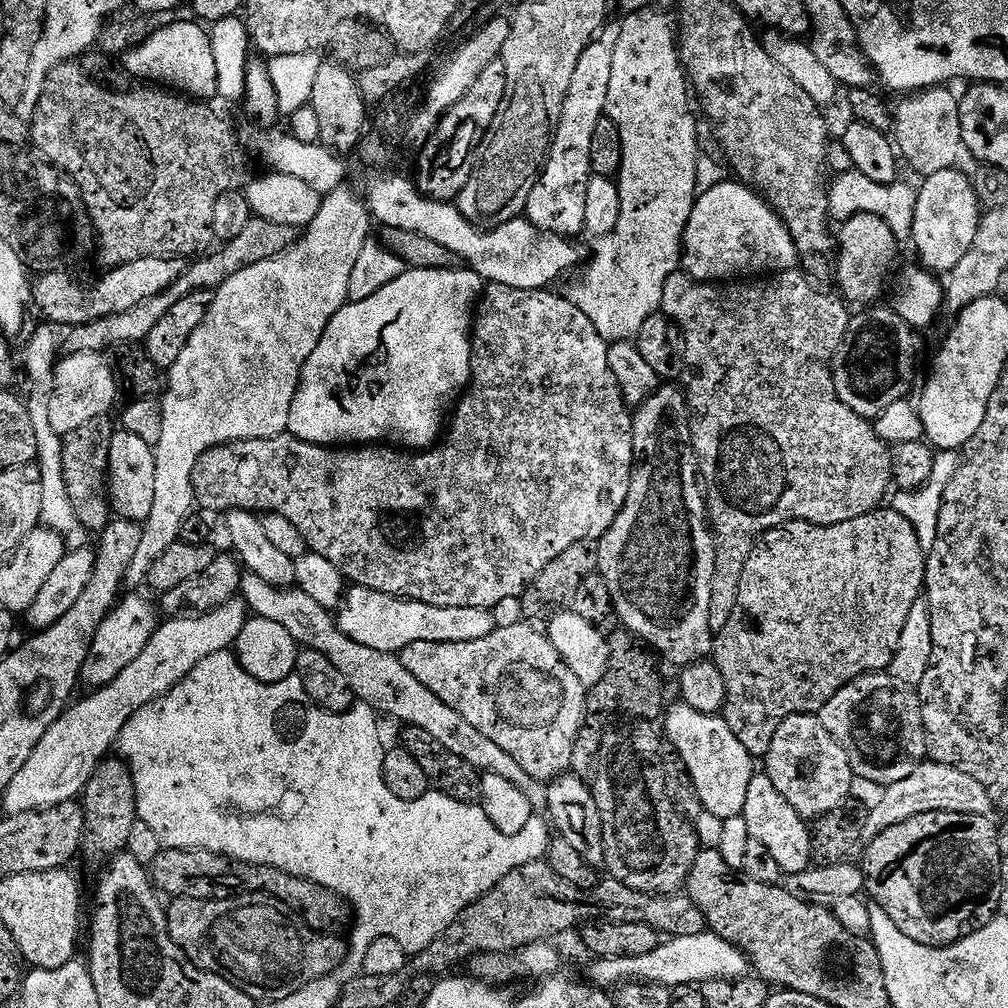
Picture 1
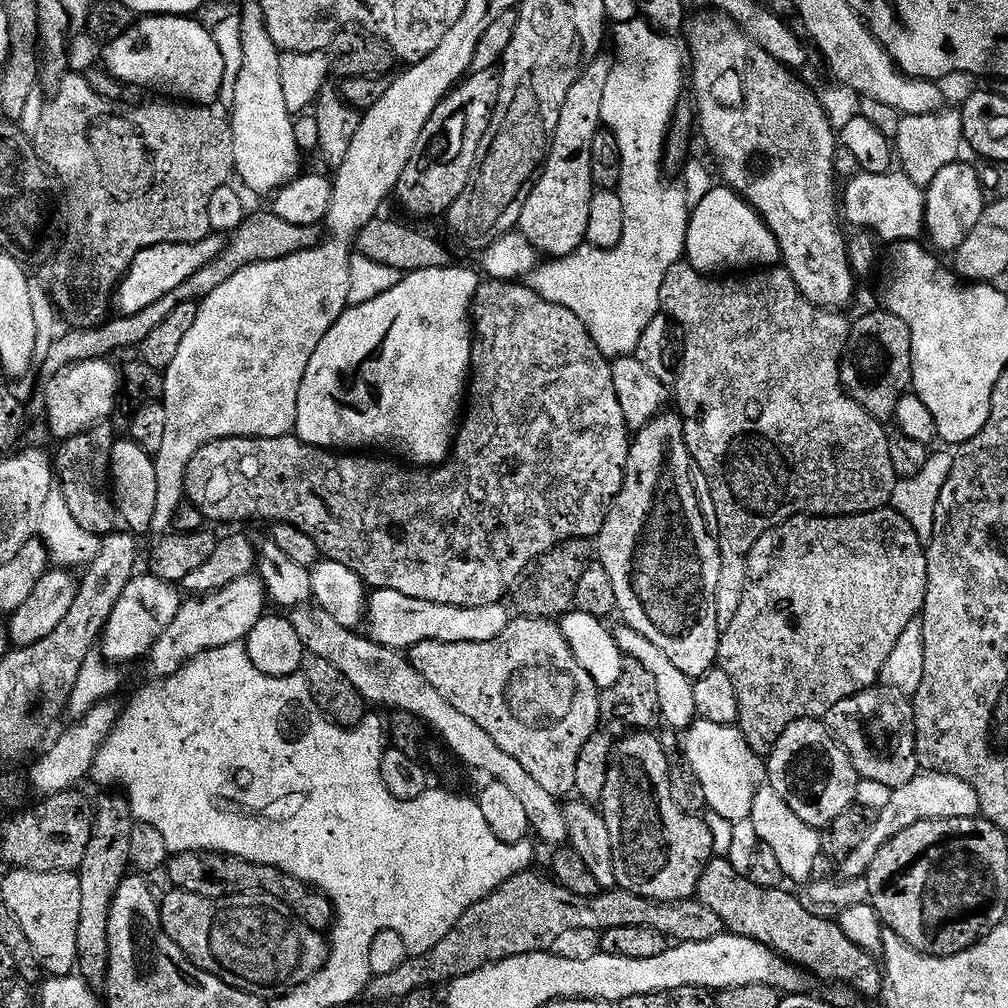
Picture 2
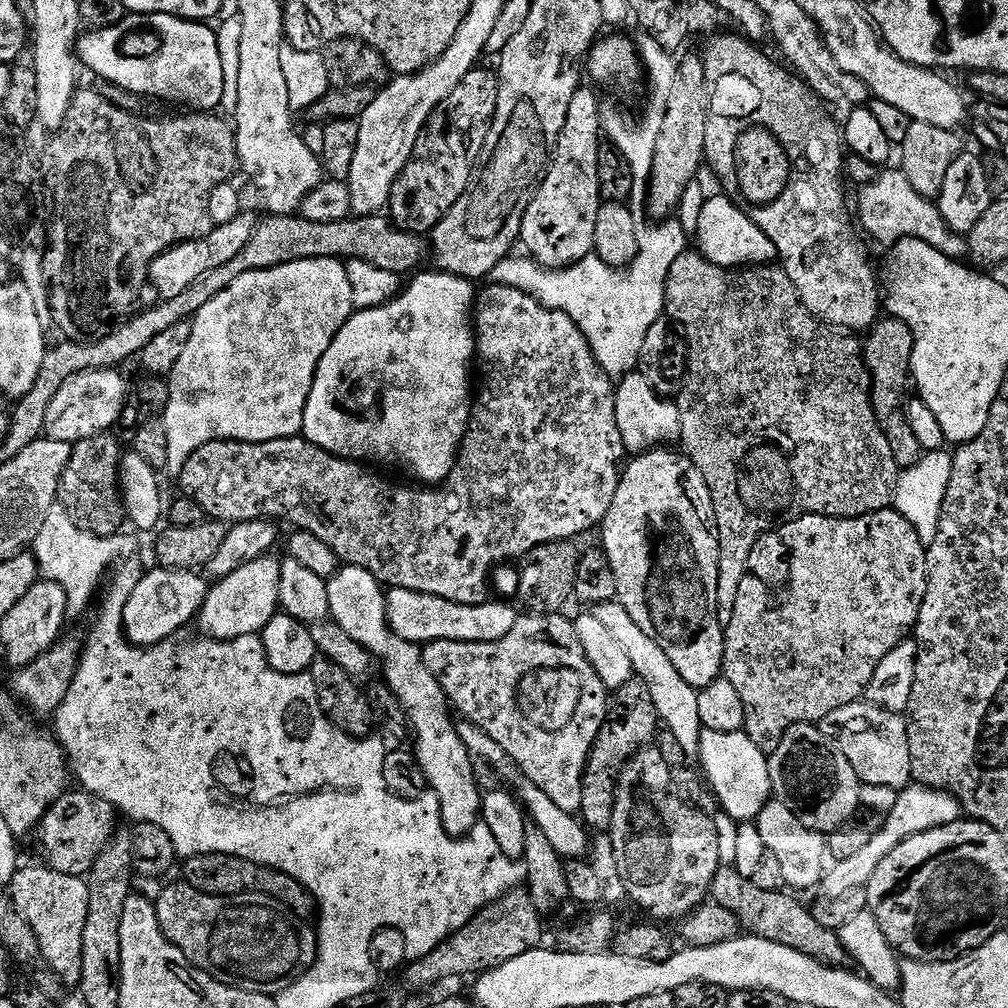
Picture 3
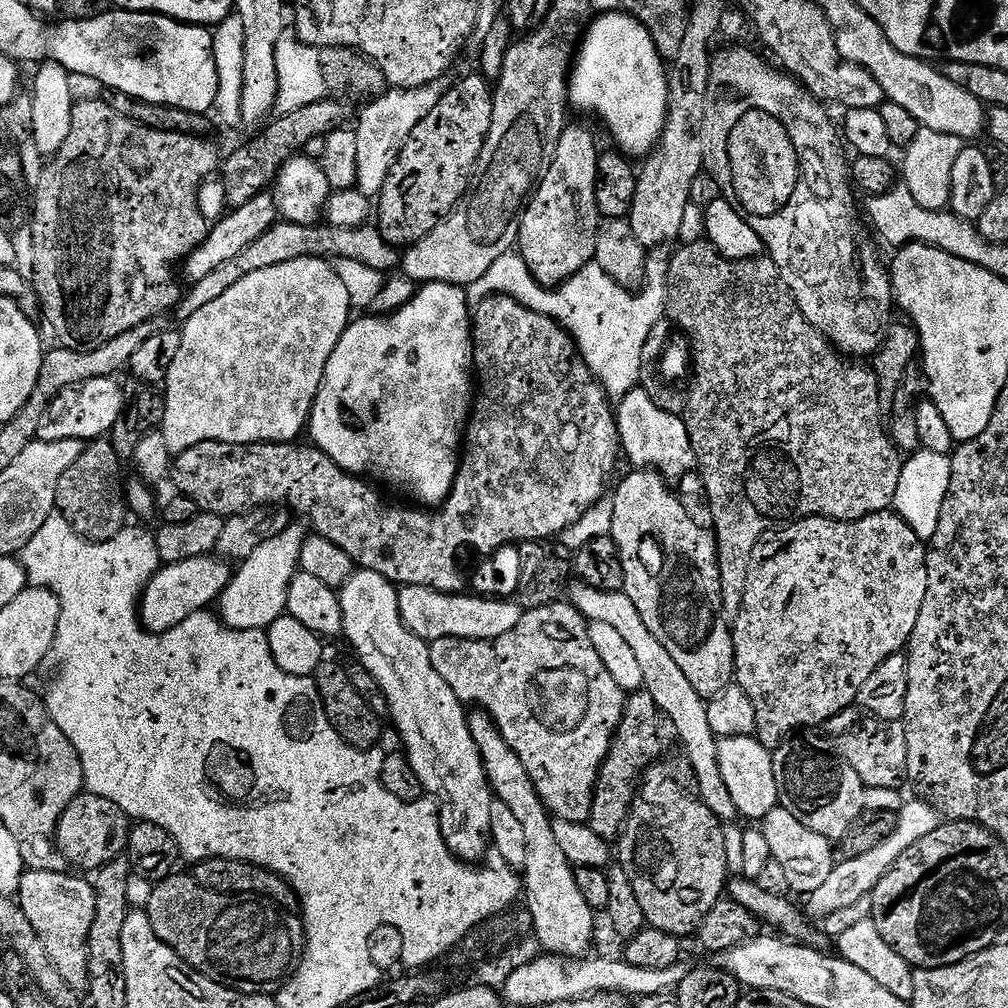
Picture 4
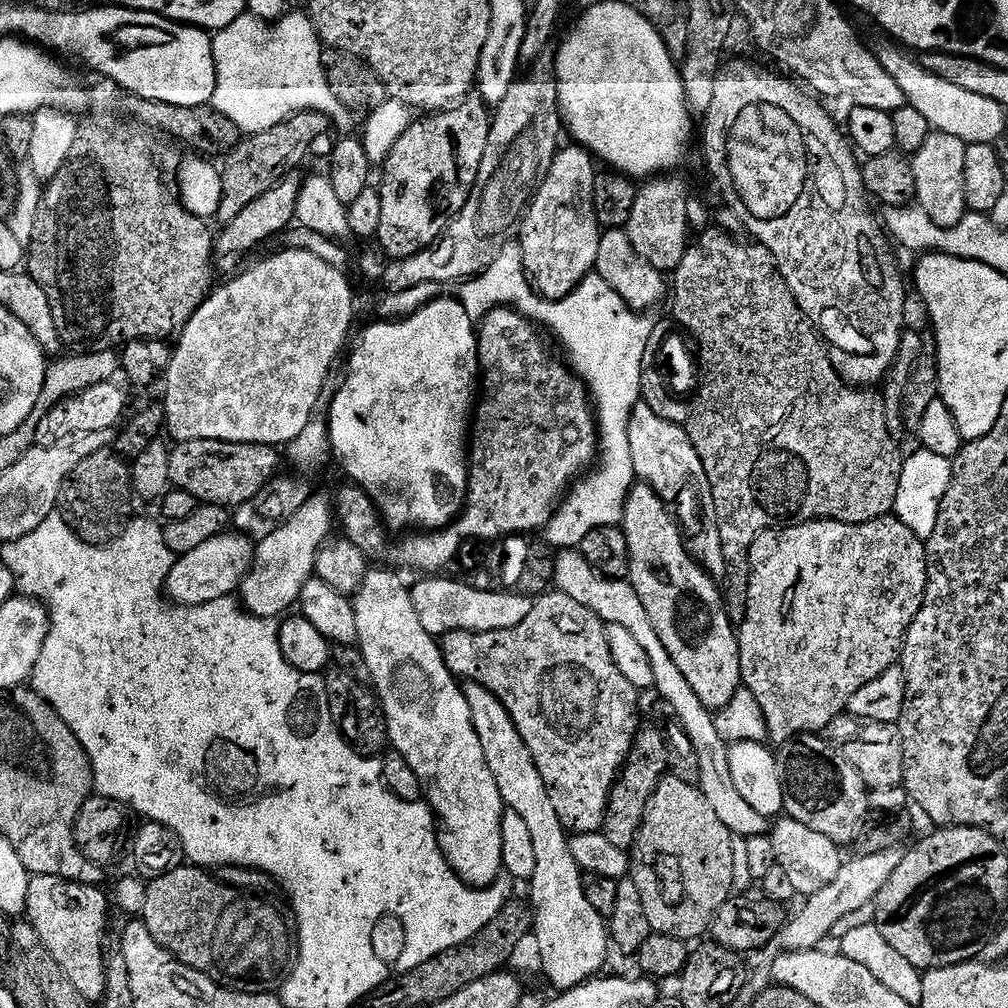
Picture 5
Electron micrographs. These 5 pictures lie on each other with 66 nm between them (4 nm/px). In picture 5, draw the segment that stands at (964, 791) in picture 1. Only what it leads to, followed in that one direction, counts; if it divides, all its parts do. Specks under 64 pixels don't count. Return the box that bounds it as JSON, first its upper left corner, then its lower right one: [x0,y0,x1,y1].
[778,847,904,952]

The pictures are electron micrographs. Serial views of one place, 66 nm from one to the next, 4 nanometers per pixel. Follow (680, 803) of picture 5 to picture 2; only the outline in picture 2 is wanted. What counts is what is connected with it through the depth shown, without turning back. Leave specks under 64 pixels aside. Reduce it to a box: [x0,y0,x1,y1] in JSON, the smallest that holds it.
[599,730,714,904]

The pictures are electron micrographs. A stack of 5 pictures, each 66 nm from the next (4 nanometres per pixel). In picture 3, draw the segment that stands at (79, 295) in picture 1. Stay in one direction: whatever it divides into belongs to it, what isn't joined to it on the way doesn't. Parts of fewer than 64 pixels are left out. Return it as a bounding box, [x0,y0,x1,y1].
[147,210,257,300]

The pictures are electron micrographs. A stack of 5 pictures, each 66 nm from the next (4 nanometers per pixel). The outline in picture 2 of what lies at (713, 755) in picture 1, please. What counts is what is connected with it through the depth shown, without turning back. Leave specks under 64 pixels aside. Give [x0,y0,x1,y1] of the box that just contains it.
[684,719,766,820]

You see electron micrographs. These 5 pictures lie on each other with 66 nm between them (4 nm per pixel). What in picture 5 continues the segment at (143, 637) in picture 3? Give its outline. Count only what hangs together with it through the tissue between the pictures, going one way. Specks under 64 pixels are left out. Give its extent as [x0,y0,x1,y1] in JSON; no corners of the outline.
[167,534,253,606]

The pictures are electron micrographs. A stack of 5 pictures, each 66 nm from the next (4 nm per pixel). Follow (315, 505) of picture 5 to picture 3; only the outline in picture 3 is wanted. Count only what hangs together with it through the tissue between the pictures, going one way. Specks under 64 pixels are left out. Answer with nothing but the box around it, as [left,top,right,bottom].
[198,555,280,640]

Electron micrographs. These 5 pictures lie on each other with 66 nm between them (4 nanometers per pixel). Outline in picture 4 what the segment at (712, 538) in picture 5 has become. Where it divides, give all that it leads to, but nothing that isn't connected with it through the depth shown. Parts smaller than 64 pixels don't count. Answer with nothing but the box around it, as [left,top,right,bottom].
[615,386,697,482]

